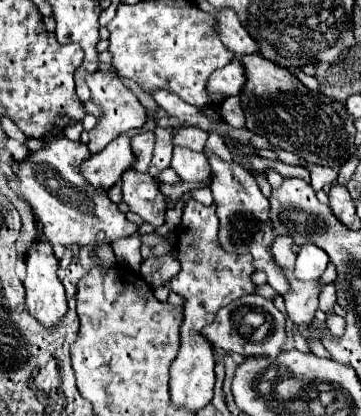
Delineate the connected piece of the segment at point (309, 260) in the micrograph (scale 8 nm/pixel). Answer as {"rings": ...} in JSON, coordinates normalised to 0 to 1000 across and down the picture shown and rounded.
{"rings":[[[856,584],[850,594],[834,594],[812,656],[834,675],[878,675],[895,661],[906,632],[911,632],[911,618],[900,613],[900,603]]]}

